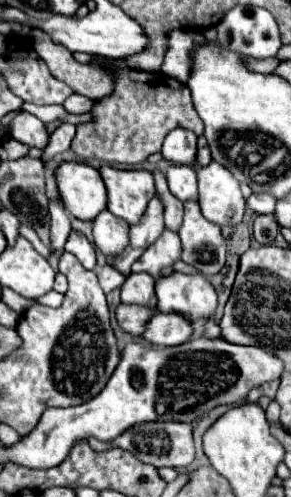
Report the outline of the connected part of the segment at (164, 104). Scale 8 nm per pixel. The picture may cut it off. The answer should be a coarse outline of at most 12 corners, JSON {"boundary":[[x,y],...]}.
{"boundary":[[116,69],[78,159],[142,163],[174,125],[202,135],[188,87],[162,73]]}

